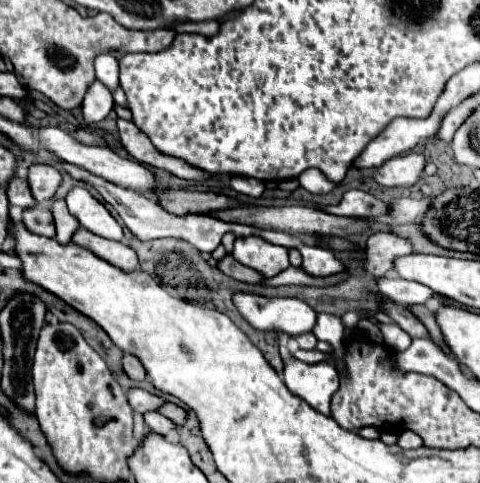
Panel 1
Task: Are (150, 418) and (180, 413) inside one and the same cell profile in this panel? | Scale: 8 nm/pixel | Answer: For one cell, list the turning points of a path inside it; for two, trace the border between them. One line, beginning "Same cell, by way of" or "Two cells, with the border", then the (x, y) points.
Two cells, with the border (159, 412), (161, 415), (166, 415), (169, 419), (171, 419), (171, 421), (174, 424), (177, 424), (178, 426)

